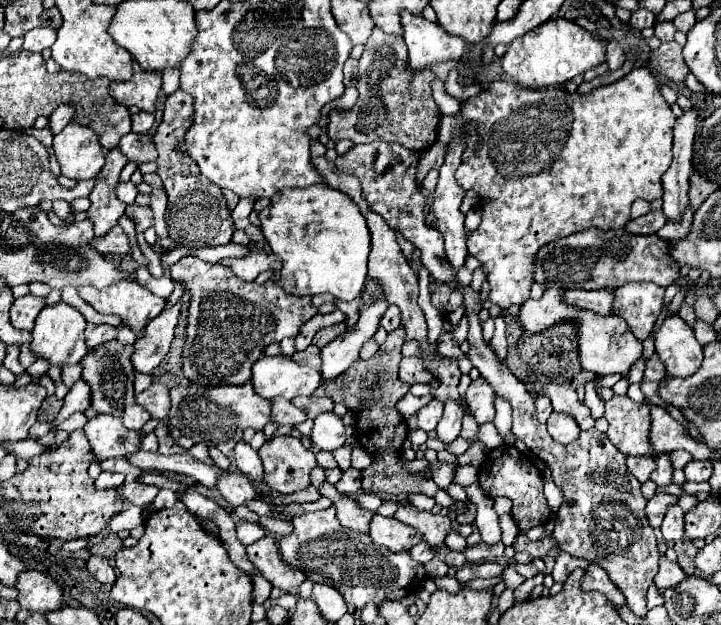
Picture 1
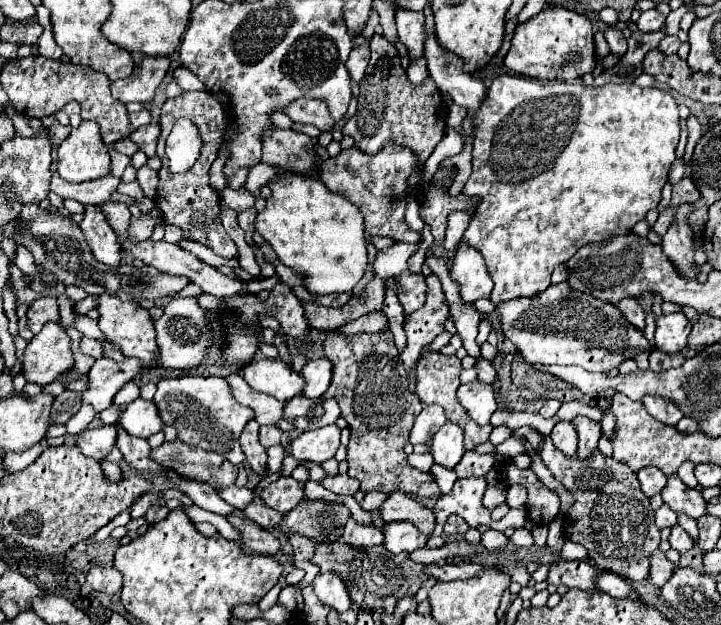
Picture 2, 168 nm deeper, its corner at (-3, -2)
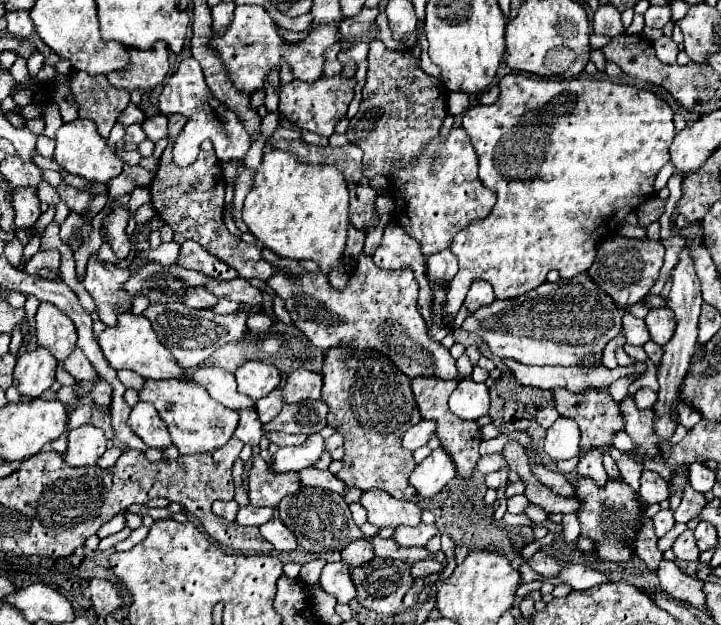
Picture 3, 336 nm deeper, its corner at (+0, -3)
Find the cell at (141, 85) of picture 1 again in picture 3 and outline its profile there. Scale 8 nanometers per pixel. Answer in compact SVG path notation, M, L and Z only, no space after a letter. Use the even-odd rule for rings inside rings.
M165 42L153 44L149 50L129 50L131 60L123 70L111 72L109 82L115 88L125 88L125 90L153 90L157 84L161 84L167 76L169 70L169 50Z

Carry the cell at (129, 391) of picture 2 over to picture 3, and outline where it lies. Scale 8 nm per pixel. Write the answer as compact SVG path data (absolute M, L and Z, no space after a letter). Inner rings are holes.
M95 380L91 388L91 396L97 404L111 404L111 386L105 380Z

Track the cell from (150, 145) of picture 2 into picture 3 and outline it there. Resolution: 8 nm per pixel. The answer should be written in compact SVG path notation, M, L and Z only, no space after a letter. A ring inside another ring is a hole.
M157 114L157 116L151 116L143 122L143 130L147 134L149 140L157 142L161 138L167 136L167 116L165 114Z

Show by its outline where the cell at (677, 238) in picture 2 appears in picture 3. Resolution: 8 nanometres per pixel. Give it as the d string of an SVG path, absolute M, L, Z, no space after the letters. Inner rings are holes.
M685 248L681 254L679 254L679 264L673 268L673 288L667 296L667 306L675 312L675 318L677 318L677 328L675 328L675 334L671 336L671 340L663 346L663 360L657 368L657 378L659 378L659 392L657 392L657 402L653 406L653 412L655 412L655 434L659 438L671 438L675 428L677 428L677 420L673 420L673 404L679 400L679 392L681 392L681 384L683 384L683 378L687 374L687 368L689 368L689 360L695 352L695 342L697 342L697 320L699 320L699 310L701 310L701 290L699 290L699 278L695 274L695 268L693 268L693 260L689 256L689 248Z

